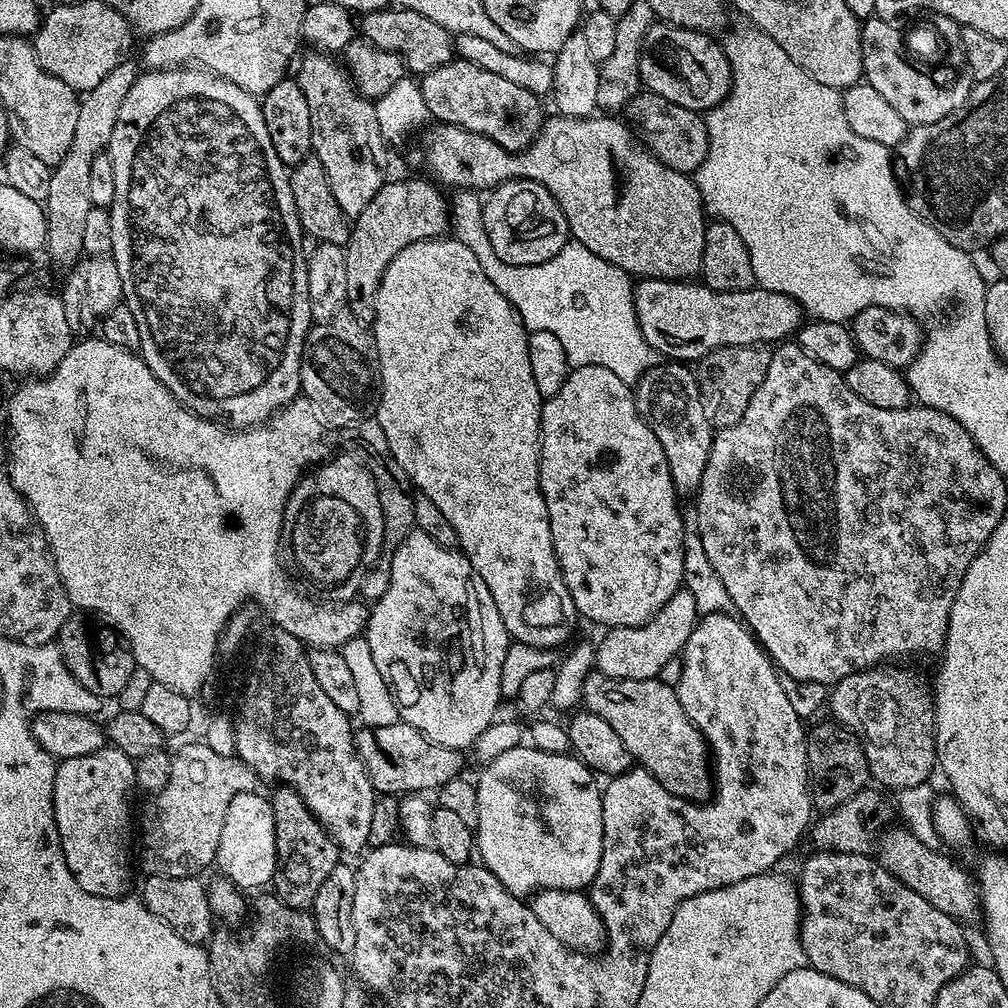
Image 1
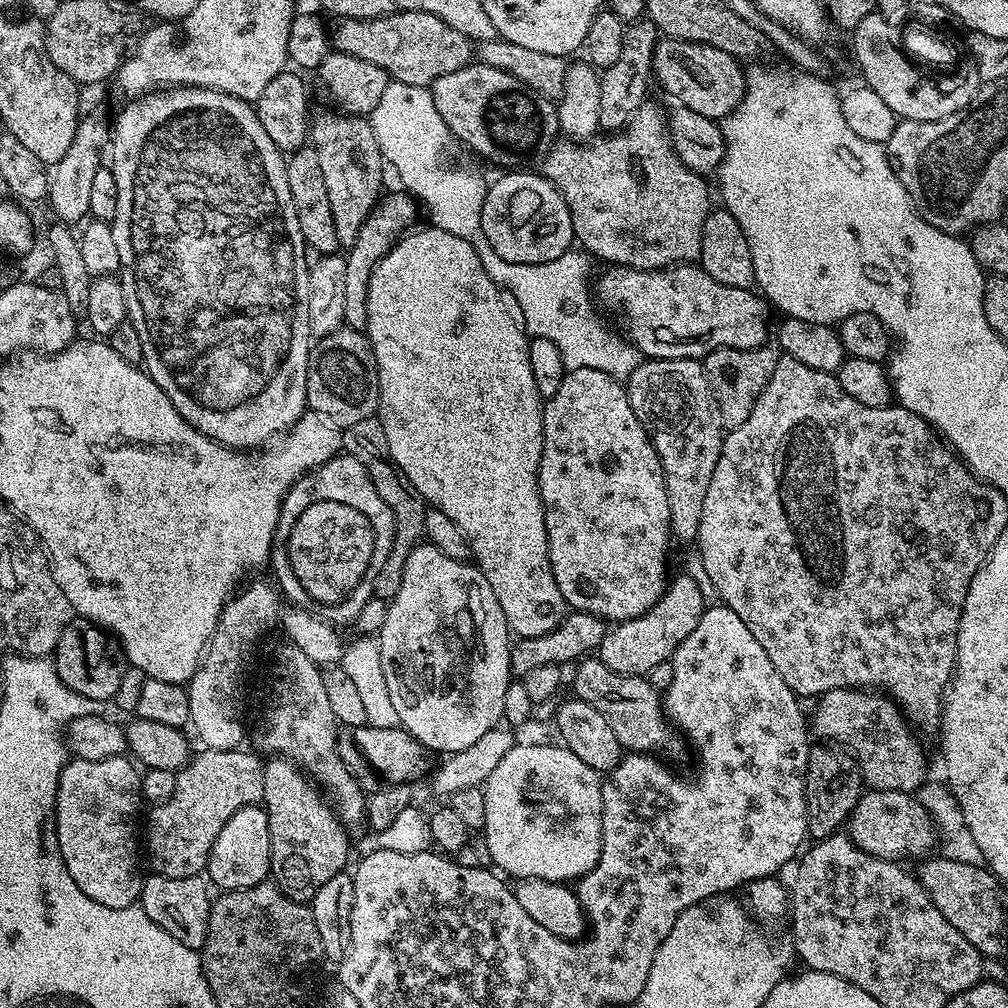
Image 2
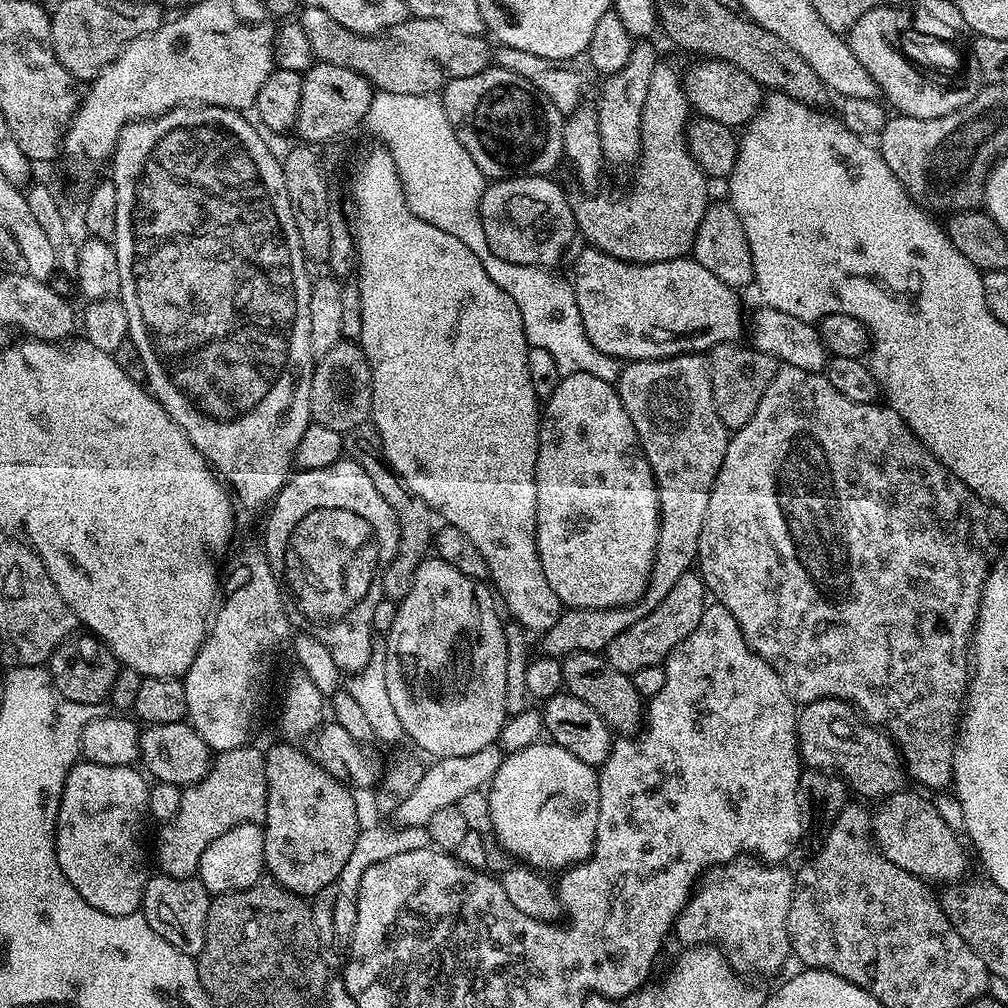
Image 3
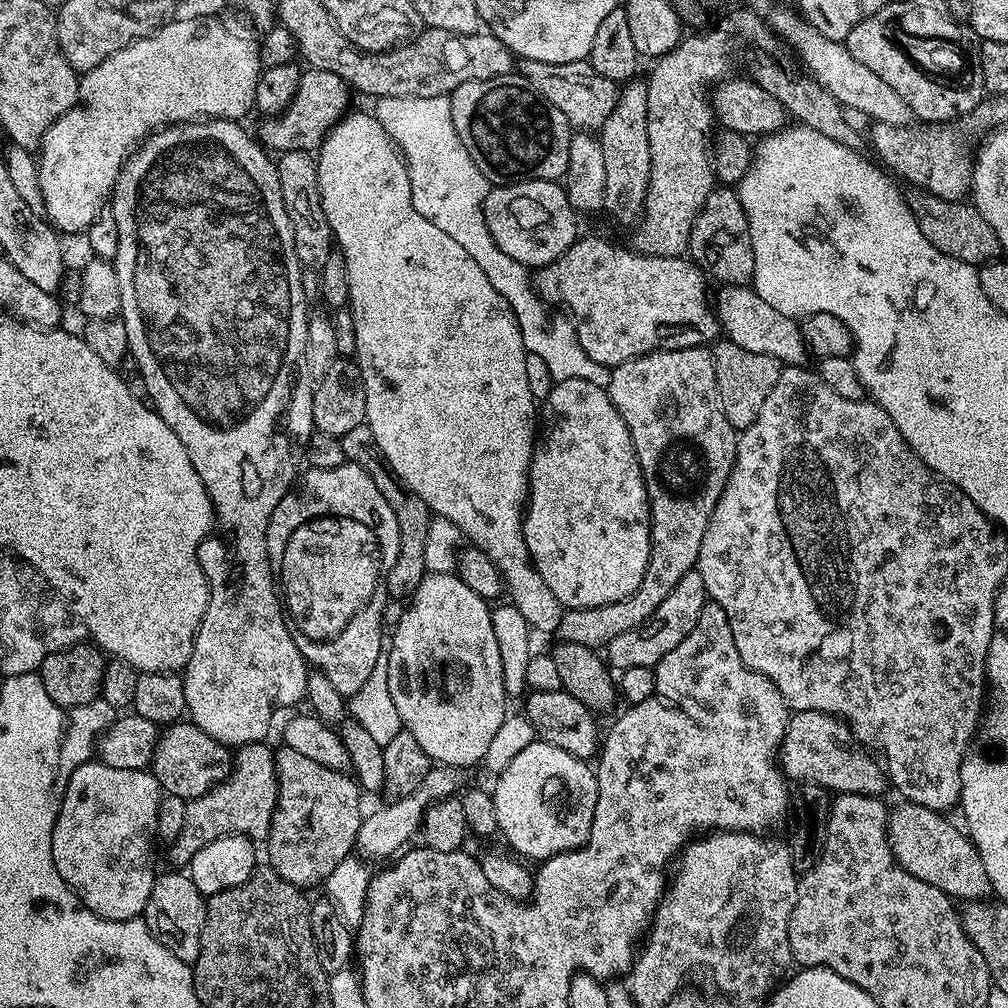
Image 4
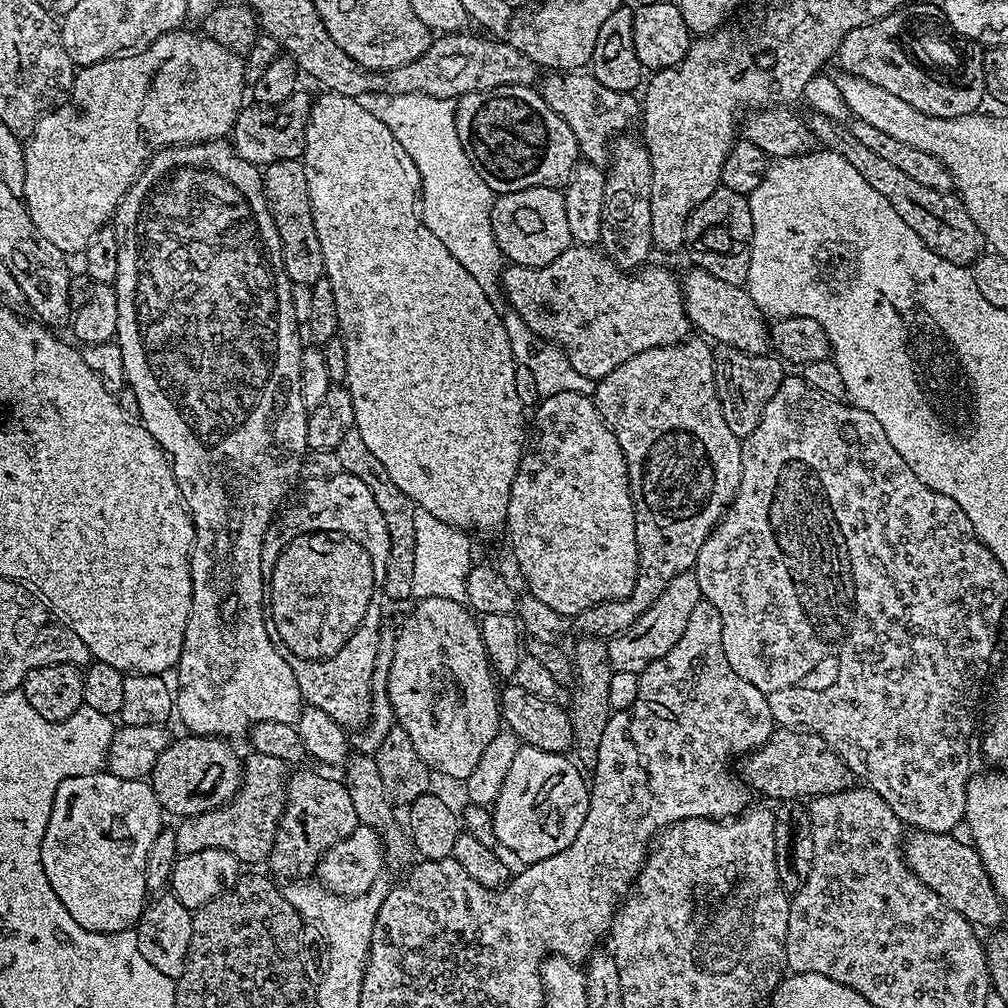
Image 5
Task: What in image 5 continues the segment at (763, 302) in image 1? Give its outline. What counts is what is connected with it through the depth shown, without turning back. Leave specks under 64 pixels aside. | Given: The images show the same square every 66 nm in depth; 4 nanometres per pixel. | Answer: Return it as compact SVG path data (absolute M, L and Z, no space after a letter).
M573 246L558 254L558 258L544 268L524 268L520 264L505 267L504 292L521 322L544 342L552 339L551 343L562 349L580 378L599 378L634 358L634 354L689 339L690 325L684 309L681 281L677 277L675 280L664 268L652 267L644 266L629 274L609 260L603 251L592 246Z

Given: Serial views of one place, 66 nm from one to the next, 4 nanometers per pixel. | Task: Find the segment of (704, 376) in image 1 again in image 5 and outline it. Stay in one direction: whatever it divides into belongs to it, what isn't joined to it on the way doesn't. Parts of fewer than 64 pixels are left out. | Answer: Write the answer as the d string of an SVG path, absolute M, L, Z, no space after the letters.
M725 344L715 345L714 363L716 387L724 406L724 415L732 425L732 432L741 438L749 436L758 426L766 410L766 402L770 402L770 398L778 394L778 386L782 386L786 375L785 365L775 355L755 356Z

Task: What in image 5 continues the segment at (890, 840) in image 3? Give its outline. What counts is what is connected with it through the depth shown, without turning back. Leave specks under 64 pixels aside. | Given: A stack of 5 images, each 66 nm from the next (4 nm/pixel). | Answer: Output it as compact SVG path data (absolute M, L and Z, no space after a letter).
M913 831L913 836L903 841L904 860L908 868L934 894L938 894L955 912L968 919L969 924L992 928L1006 912L1001 904L1000 896L990 882L990 874L986 874L986 866L982 866L982 858L976 853L972 844L963 844L960 837L946 832Z

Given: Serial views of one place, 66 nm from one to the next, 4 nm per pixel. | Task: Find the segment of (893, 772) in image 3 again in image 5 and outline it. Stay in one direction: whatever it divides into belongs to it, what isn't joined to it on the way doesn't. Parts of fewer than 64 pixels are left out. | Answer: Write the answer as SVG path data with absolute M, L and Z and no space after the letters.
M777 727L767 743L745 761L750 769L746 774L748 779L759 784L768 795L777 796L780 802L792 802L795 796L804 796L807 792L827 794L853 787L854 780L842 761L820 760L820 751L826 748L823 736L801 734L791 727L783 727Z

